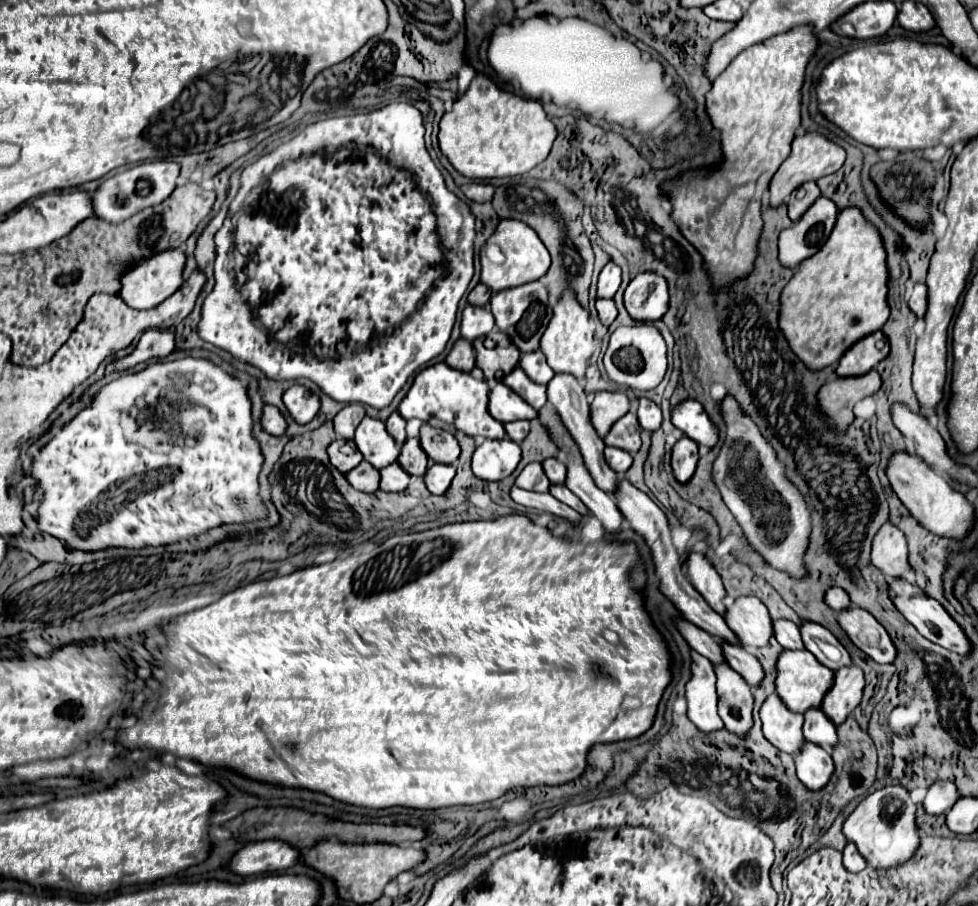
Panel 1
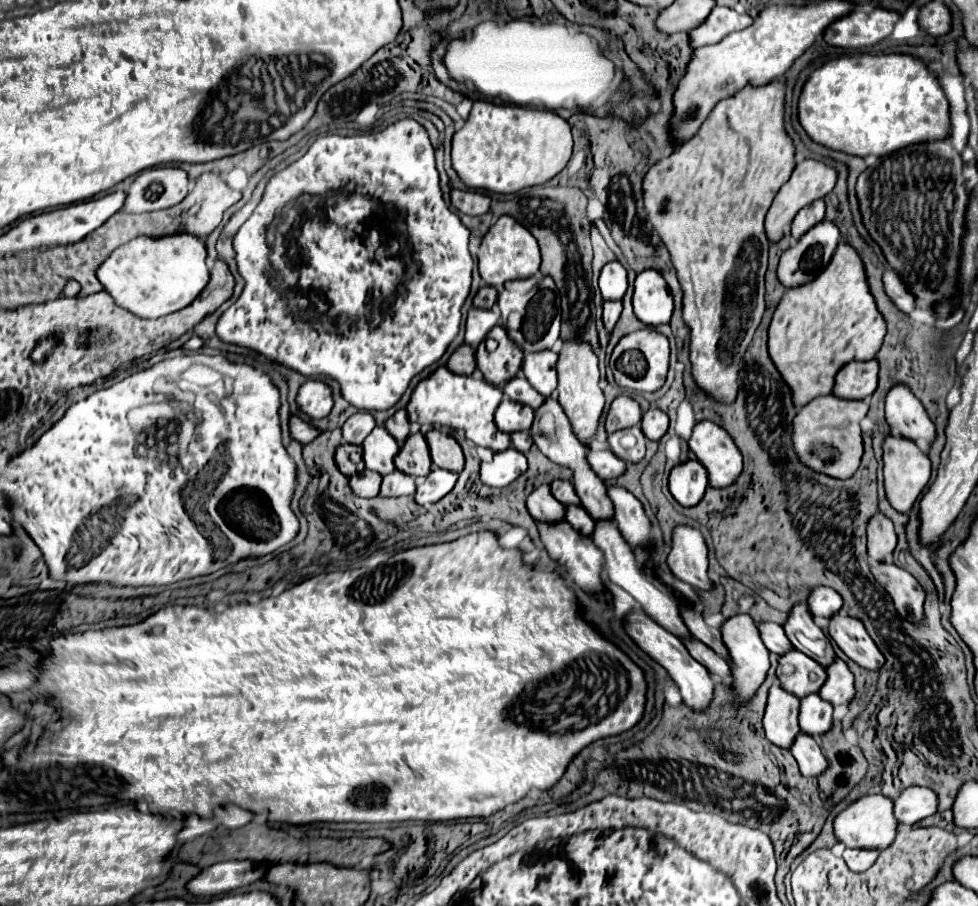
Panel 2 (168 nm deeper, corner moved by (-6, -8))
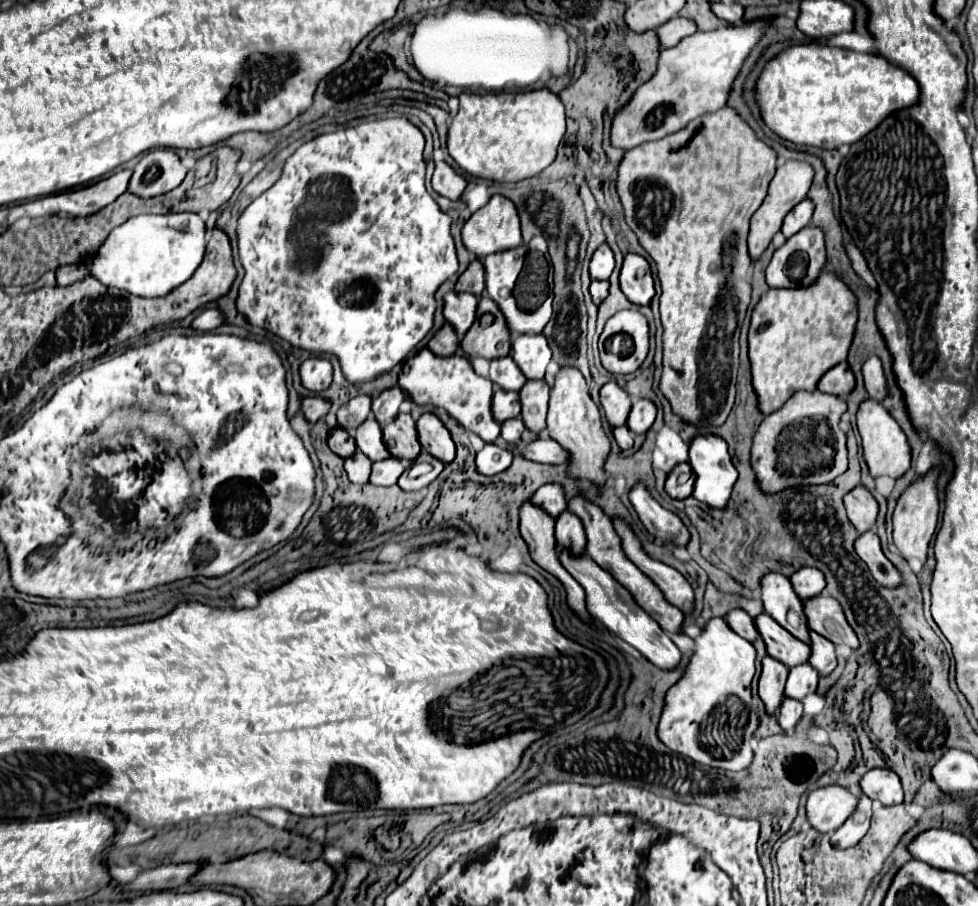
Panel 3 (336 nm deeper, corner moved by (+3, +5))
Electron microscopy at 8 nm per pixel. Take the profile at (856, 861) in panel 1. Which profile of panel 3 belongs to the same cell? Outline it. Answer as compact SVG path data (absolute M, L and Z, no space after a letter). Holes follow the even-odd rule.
M859 794L859 802L853 814L831 834L831 844L839 848L855 846L869 830L871 820L871 800L865 794Z

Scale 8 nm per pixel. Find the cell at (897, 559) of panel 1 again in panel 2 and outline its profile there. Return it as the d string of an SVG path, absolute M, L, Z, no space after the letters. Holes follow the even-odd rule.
M882 513L876 515L876 519L872 519L872 523L868 523L868 557L872 565L878 563L888 563L894 555L898 537L894 531L894 525L888 517L884 517Z

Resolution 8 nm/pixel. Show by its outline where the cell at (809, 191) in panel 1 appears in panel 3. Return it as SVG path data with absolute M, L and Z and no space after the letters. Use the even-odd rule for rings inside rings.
M805 198L803 202L799 202L799 206L795 206L795 208L787 214L781 232L783 232L785 238L791 238L791 236L797 234L801 228L809 226L809 222L811 222L811 202L807 202L807 198Z

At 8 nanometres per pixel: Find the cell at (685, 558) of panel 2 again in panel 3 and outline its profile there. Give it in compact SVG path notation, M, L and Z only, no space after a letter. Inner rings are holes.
M635 482L629 490L629 502L635 508L641 524L647 528L649 534L661 540L671 540L675 544L687 544L689 532L673 512L665 510L651 494L647 492L643 482Z

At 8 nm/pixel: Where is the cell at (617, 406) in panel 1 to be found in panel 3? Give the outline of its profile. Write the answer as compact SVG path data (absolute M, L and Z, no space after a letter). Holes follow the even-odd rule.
M607 382L601 392L601 406L605 410L605 416L611 426L623 426L627 422L629 410L631 410L631 398L629 394L617 386L617 382Z

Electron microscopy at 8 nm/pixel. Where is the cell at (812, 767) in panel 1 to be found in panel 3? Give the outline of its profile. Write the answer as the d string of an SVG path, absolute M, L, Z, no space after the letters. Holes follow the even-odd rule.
M783 698L781 706L779 706L779 724L783 730L791 730L795 728L795 724L799 722L799 718L803 716L803 704L799 700L793 698Z

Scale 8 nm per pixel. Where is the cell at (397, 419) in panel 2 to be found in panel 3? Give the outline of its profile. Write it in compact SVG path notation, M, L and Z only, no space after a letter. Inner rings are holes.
M397 386L381 392L377 398L373 398L373 404L371 404L371 412L373 412L375 420L381 426L391 422L399 414L399 406L403 400L405 400L405 394Z

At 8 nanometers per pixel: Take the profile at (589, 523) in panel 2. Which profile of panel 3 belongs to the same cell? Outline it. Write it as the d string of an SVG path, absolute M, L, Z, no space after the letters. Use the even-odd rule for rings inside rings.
M567 510L555 522L555 538L563 550L569 550L573 556L583 556L587 538L581 520Z

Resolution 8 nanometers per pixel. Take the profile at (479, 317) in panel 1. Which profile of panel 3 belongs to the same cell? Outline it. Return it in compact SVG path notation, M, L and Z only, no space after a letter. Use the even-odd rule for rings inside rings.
M445 292L443 294L443 316L445 320L455 328L457 338L463 340L465 332L475 322L475 310L477 310L479 298L467 292Z

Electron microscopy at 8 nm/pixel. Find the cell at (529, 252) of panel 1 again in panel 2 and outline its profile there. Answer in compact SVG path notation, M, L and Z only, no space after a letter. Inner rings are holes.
M508 215L500 217L496 221L496 225L492 225L492 229L486 233L486 237L480 245L480 253L478 253L478 265L480 265L480 275L482 275L484 283L498 291L504 287L506 281L534 277L540 271L540 263L542 263L542 257L540 257L538 241L526 227L522 227Z

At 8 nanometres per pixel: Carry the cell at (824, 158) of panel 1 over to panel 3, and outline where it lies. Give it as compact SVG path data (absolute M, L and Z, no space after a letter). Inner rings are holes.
M789 160L783 166L777 168L771 184L769 184L769 194L763 200L763 204L759 206L759 210L753 214L751 218L751 230L749 230L749 238L747 238L747 248L749 248L749 256L751 260L759 260L759 256L765 252L765 248L771 244L773 236L781 230L783 218L807 196L807 190L811 186L811 166L807 166L805 162L797 162L797 160Z

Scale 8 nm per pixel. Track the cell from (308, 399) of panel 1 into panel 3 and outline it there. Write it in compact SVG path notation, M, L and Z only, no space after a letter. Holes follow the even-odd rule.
M315 356L315 358L307 358L301 364L301 380L303 386L311 392L323 392L329 388L331 384L331 376L333 376L333 366L329 360Z

